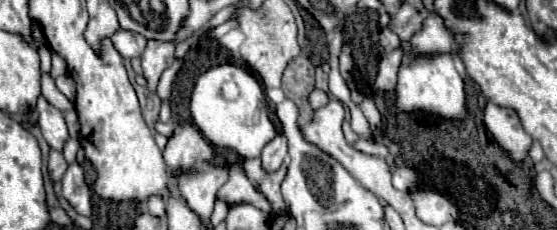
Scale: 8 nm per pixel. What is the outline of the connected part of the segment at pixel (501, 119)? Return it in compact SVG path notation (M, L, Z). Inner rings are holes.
M487 104L485 108L485 126L493 134L495 142L513 158L523 160L531 146L531 136L523 130L517 114L509 108L499 108Z

